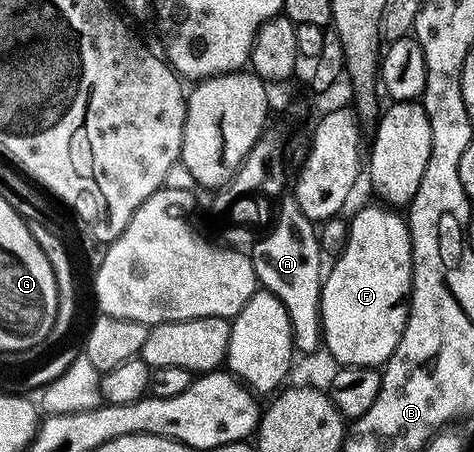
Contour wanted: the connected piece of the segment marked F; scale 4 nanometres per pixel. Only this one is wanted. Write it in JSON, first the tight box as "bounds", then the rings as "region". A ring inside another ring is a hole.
{"bounds":[322,205,411,367],"region":[[[386,205],[363,206],[349,218],[347,246],[322,279],[322,341],[344,366],[382,367],[407,323],[411,293],[411,234],[402,213]]]}

